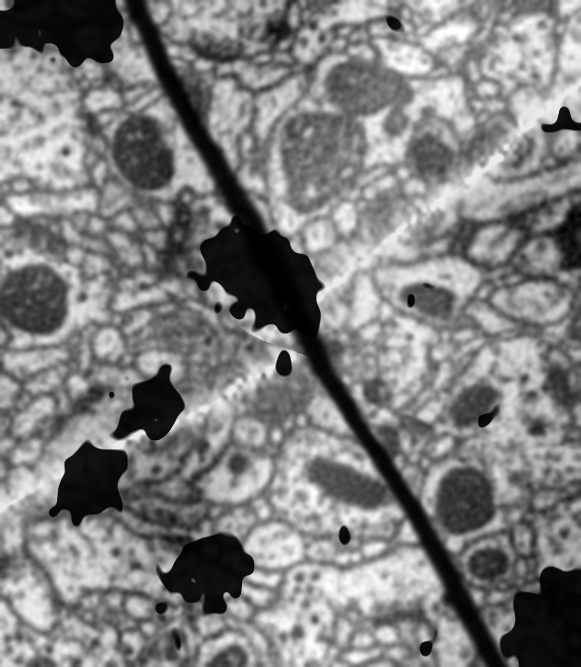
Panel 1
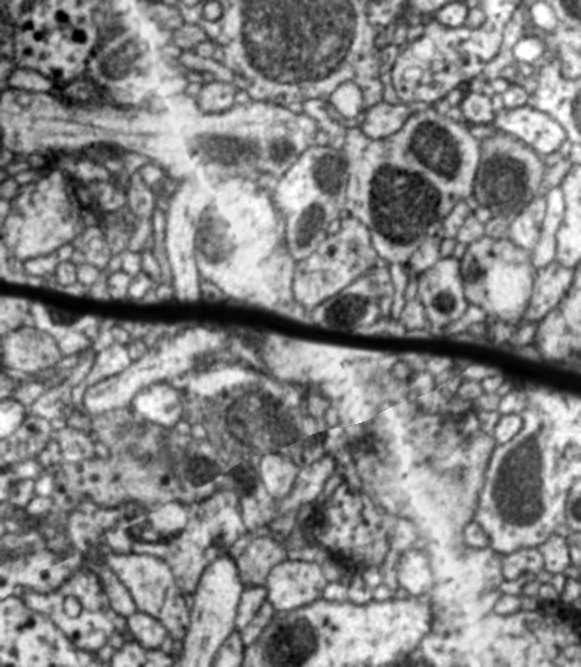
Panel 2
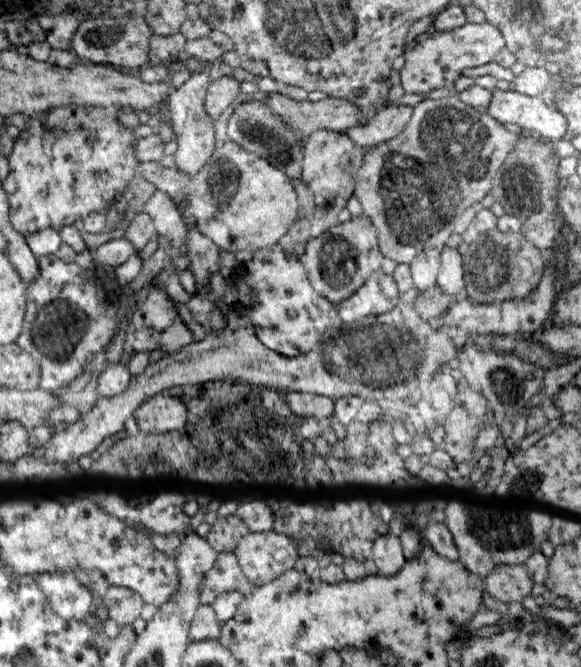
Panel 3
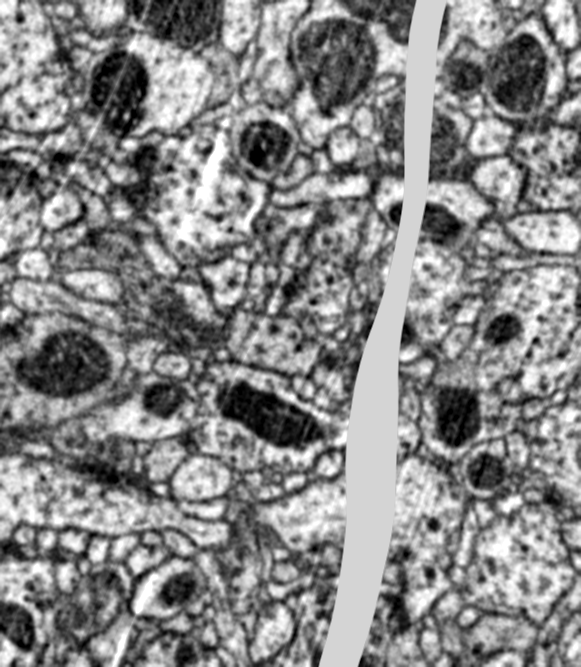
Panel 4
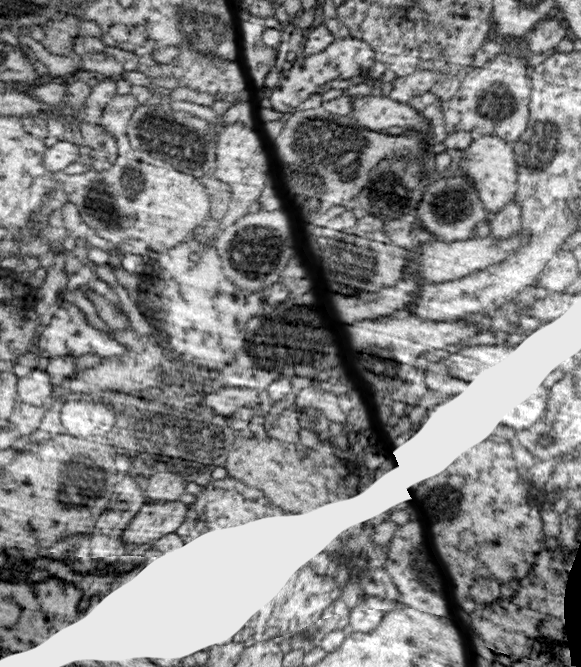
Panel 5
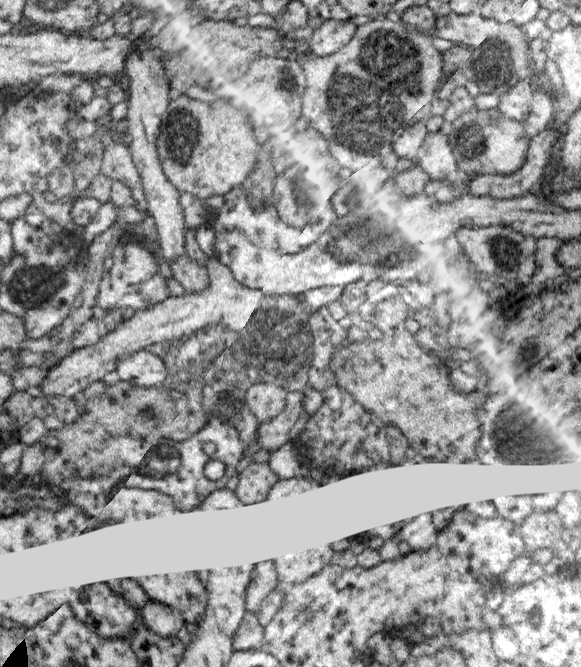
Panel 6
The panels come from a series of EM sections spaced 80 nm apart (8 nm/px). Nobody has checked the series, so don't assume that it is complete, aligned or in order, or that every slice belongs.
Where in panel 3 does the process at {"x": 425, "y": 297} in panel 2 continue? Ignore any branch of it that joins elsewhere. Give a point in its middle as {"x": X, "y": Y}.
{"x": 451, "y": 272}

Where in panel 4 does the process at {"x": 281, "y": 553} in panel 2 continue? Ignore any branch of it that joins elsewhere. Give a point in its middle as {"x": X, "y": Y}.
{"x": 159, "y": 465}

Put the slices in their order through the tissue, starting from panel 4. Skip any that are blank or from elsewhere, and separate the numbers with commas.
4, 1, 5, 3, 6, 2

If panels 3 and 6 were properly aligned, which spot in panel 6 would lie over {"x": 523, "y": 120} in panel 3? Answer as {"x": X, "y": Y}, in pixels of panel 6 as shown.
{"x": 461, "y": 35}

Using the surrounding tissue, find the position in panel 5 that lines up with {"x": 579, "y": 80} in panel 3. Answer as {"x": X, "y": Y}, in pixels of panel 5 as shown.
{"x": 456, "y": 82}

